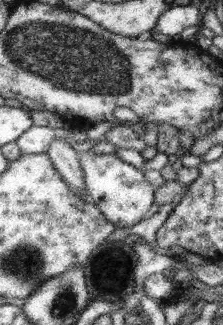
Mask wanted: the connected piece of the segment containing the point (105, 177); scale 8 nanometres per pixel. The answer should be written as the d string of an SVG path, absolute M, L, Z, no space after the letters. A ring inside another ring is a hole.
M94 148L80 149L79 161L85 176L86 194L94 201L108 222L114 226L132 227L142 218L148 217L148 209L154 203L155 187L152 186L142 169L119 158L119 155L95 154Z

